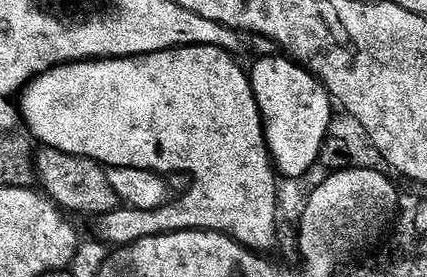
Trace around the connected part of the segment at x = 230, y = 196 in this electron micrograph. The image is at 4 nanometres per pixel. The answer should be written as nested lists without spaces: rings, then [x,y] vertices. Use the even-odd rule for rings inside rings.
[[[177,46],[174,50],[162,50],[156,54],[139,54],[136,58],[100,58],[98,60],[88,60],[86,62],[70,62],[67,66],[58,66],[53,68],[49,72],[45,72],[39,78],[35,78],[31,82],[27,83],[25,89],[21,94],[21,118],[25,123],[26,129],[29,131],[30,137],[34,139],[36,143],[42,144],[44,147],[60,150],[61,152],[69,152],[73,156],[81,156],[82,158],[91,158],[94,162],[102,164],[104,167],[110,168],[116,166],[117,168],[141,168],[142,170],[154,170],[155,173],[161,174],[164,176],[171,175],[173,173],[188,173],[192,177],[192,188],[190,192],[183,193],[170,199],[165,205],[162,205],[161,208],[155,209],[133,209],[131,207],[119,206],[116,207],[111,213],[103,214],[98,217],[97,222],[99,222],[99,234],[98,237],[106,242],[108,245],[116,246],[119,248],[125,246],[131,246],[135,242],[139,242],[141,239],[152,238],[155,235],[165,235],[165,234],[175,234],[177,231],[189,231],[193,228],[191,222],[175,222],[175,214],[187,214],[191,210],[191,199],[196,198],[197,201],[203,202],[203,206],[207,209],[207,222],[205,222],[206,229],[215,230],[219,234],[227,234],[233,240],[237,240],[243,246],[247,246],[253,251],[256,252],[271,252],[275,246],[275,241],[279,238],[279,186],[275,183],[275,178],[277,179],[277,171],[273,165],[273,159],[271,157],[271,151],[267,148],[267,133],[263,130],[263,117],[259,111],[259,105],[255,99],[255,93],[251,87],[251,79],[249,77],[248,71],[246,69],[242,70],[237,63],[234,62],[232,55],[228,51],[222,50],[220,46]]]

